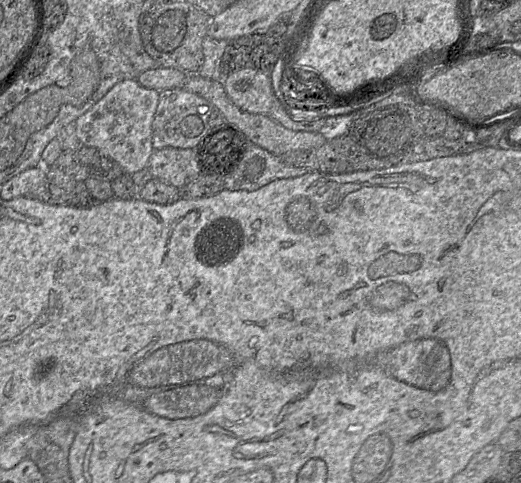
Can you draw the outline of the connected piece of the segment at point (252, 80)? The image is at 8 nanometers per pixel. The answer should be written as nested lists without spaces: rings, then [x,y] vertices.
[[[243,67],[222,79],[231,101],[251,114],[269,115],[274,92],[270,76],[252,68]]]

